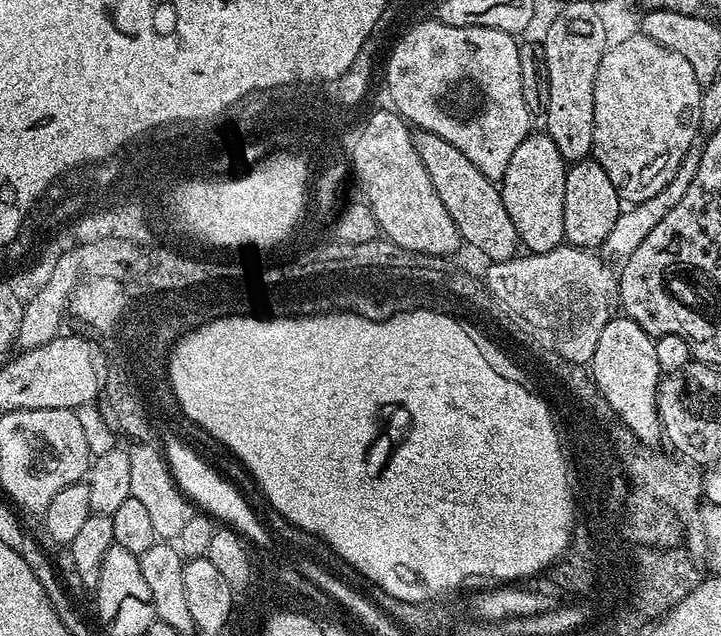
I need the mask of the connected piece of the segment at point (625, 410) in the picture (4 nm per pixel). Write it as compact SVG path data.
M617 314L598 338L598 346L590 361L590 375L622 424L632 431L641 444L656 446L661 443L660 415L656 409L656 390L662 373L658 366L656 341L629 316Z

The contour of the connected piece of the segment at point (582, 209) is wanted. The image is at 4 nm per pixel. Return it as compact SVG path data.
M591 158L575 161L566 174L566 206L562 206L564 239L571 247L585 250L599 249L610 238L614 222L618 222L622 211L622 201L614 190L606 170L597 160Z

